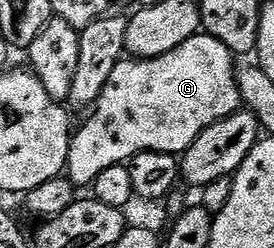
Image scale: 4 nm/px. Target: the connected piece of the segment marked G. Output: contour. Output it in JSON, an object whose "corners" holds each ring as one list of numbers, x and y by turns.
{"corners":[[198,32,191,40,179,44,179,48,158,58,122,60,115,72,111,72,107,84,103,84,103,92,97,105,84,119,86,122,78,130,76,127,72,135,67,167,69,181,77,188,92,187,99,172,128,163,135,155,148,150,178,156,184,154,203,132,203,128,242,109,241,93,237,87,237,70,233,62,235,55,219,40,204,32]]}

